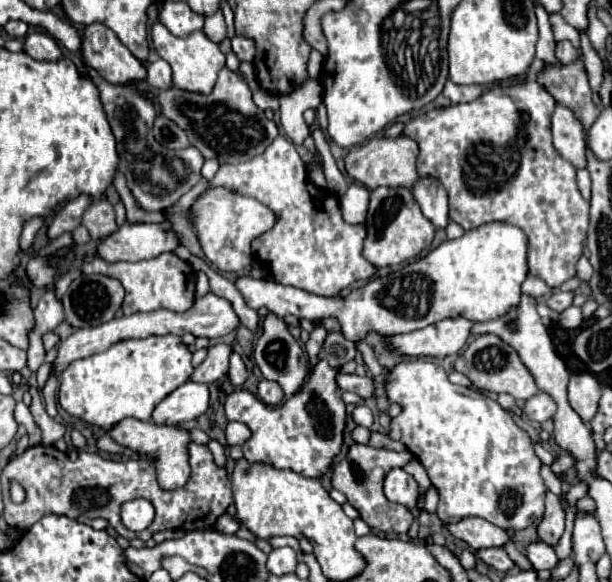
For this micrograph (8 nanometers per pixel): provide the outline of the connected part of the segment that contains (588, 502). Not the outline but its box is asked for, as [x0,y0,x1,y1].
[574,496,596,514]

